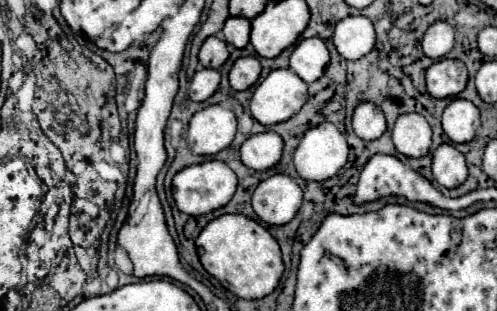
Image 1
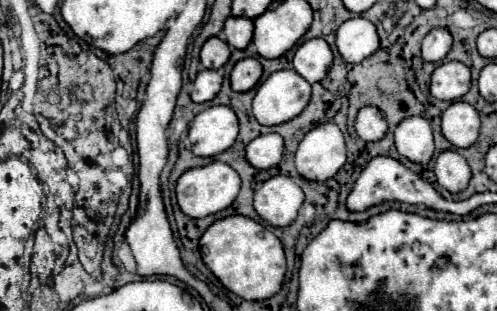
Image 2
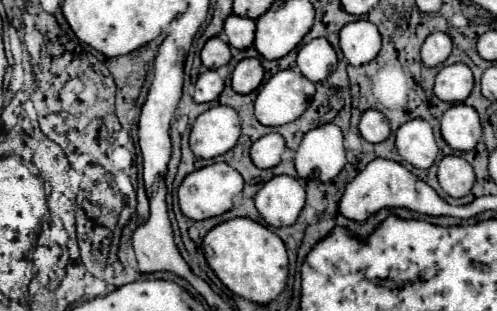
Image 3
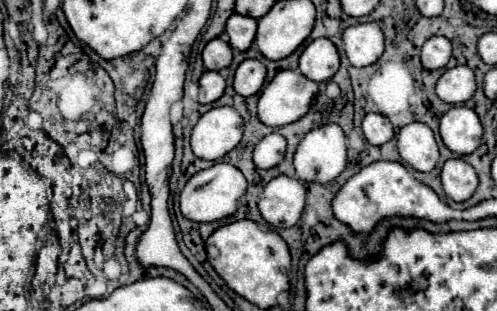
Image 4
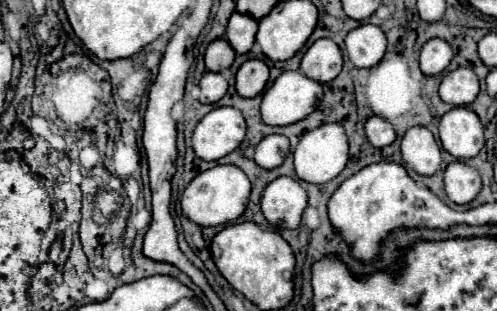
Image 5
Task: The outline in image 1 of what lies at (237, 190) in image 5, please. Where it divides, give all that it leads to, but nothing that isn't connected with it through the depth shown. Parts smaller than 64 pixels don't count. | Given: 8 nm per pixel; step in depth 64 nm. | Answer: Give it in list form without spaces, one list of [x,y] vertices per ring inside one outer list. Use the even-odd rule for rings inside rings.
[[[210,160],[210,162],[182,168],[172,180],[172,196],[180,212],[190,214],[190,216],[202,216],[202,214],[208,214],[212,210],[226,206],[232,194],[236,192],[236,184],[238,184],[236,174],[224,162]]]

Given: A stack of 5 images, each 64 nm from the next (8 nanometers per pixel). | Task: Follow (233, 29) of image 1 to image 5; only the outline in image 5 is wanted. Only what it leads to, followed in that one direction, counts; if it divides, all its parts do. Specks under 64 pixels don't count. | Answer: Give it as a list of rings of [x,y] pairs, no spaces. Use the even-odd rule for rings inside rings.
[[[234,12],[228,20],[226,38],[238,54],[244,54],[252,48],[254,38],[256,38],[256,30],[258,30],[258,22],[252,20],[252,16],[244,16],[244,14]]]

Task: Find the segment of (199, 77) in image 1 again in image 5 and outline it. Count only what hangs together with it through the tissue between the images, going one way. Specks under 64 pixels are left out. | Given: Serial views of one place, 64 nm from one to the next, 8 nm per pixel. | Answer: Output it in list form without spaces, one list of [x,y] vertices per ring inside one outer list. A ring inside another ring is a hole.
[[[206,72],[200,80],[200,102],[202,104],[214,104],[218,102],[226,90],[228,90],[228,82],[222,78],[222,74],[214,74],[214,72]]]

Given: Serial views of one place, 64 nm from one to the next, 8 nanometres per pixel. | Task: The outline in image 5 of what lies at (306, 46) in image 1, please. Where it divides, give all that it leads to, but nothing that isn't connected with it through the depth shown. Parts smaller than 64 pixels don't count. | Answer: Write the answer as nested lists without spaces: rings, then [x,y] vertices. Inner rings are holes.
[[[320,38],[304,54],[300,72],[320,84],[332,82],[342,70],[342,54],[334,40]]]

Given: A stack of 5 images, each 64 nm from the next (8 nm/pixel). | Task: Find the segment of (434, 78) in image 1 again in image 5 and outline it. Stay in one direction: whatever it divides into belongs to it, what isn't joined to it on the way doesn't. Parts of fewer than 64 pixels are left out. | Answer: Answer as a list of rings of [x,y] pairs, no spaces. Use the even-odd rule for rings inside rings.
[[[456,68],[442,78],[438,94],[452,106],[466,106],[476,98],[478,90],[478,78],[470,68]]]

